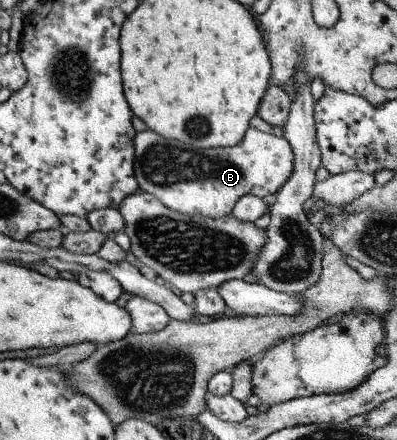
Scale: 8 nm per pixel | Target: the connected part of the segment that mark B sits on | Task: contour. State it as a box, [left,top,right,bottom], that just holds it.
[133,128,293,219]

